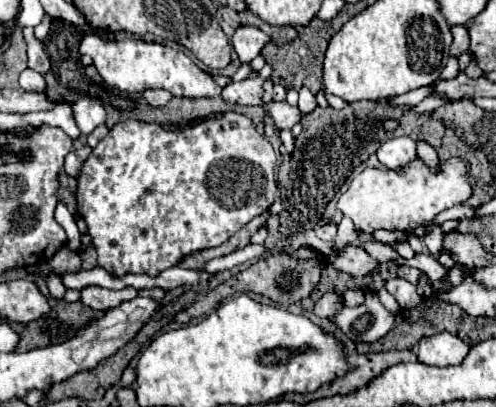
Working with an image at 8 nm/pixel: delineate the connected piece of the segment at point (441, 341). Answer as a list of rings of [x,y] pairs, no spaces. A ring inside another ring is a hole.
[[[438,333],[432,337],[422,337],[422,341],[418,343],[418,361],[436,367],[460,365],[468,351],[470,345],[464,343],[458,335]]]

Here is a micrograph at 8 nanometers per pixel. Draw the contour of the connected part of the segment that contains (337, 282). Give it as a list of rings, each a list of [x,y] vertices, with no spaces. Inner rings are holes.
[[[324,269],[324,273],[322,273],[322,279],[320,279],[320,283],[314,287],[314,291],[310,293],[310,297],[306,297],[306,299],[302,299],[302,307],[304,309],[314,309],[314,303],[326,293],[326,291],[338,291],[338,293],[342,293],[346,287],[360,287],[360,289],[364,289],[364,291],[368,291],[370,289],[370,285],[366,285],[362,279],[352,279],[350,275],[346,275],[346,273],[340,273],[340,271],[336,271],[336,269]]]

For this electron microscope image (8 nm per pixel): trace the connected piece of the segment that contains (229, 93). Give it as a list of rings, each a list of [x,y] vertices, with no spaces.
[[[244,79],[244,81],[224,87],[222,97],[226,97],[226,101],[230,101],[230,103],[260,105],[262,103],[262,87],[252,87],[252,79]]]

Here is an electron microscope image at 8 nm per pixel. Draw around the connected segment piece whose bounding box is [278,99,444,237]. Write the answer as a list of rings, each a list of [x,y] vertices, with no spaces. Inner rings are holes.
[[[390,99],[380,101],[358,101],[348,103],[344,109],[336,111],[332,107],[316,107],[312,113],[302,117],[302,133],[296,137],[294,153],[288,161],[280,165],[278,189],[282,199],[282,211],[278,215],[278,231],[284,237],[294,237],[306,233],[318,225],[328,201],[344,185],[354,167],[366,161],[380,143],[392,135],[408,135],[414,141],[424,139],[432,147],[440,147],[444,135],[444,123],[432,119],[430,113],[416,113],[410,107],[392,107]],[[360,115],[360,119],[358,119]],[[396,119],[398,127],[394,133],[384,131],[384,121]]]

